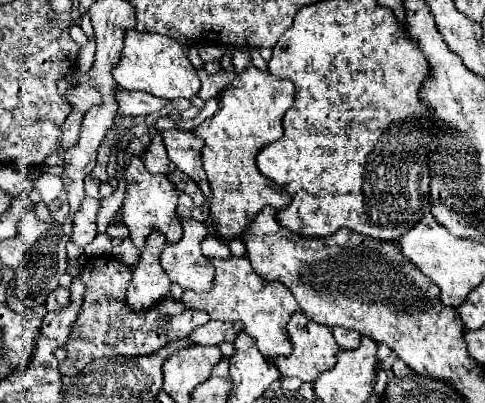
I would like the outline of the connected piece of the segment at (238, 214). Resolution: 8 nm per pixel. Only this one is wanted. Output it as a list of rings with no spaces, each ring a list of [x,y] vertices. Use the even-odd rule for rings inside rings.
[[[250,65],[238,75],[238,79],[220,91],[216,115],[202,121],[194,129],[194,135],[204,141],[202,163],[212,187],[208,223],[214,227],[218,241],[224,245],[240,237],[252,225],[262,207],[270,205],[276,211],[282,211],[290,201],[290,195],[284,193],[282,187],[268,181],[258,171],[256,155],[264,145],[284,135],[282,117],[292,103],[292,81],[272,79],[266,71],[258,71],[254,65]]]

